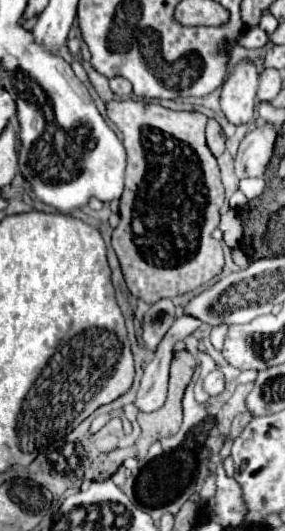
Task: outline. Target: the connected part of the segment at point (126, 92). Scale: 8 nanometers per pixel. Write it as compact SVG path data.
M111 78L109 80L111 82L111 90L113 90L113 94L117 94L117 96L131 96L131 82L127 82L125 78Z

